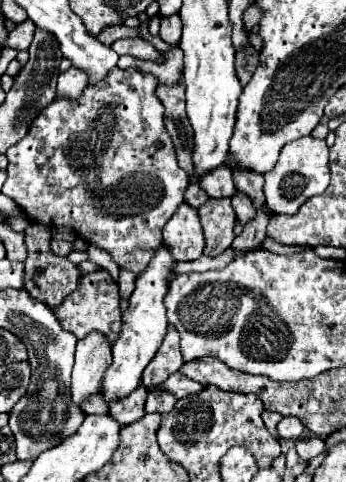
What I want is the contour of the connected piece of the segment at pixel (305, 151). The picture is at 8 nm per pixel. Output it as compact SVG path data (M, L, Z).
M299 138L283 146L281 156L271 174L265 174L265 200L271 212L295 214L299 206L317 194L323 194L329 186L329 146L321 138Z

